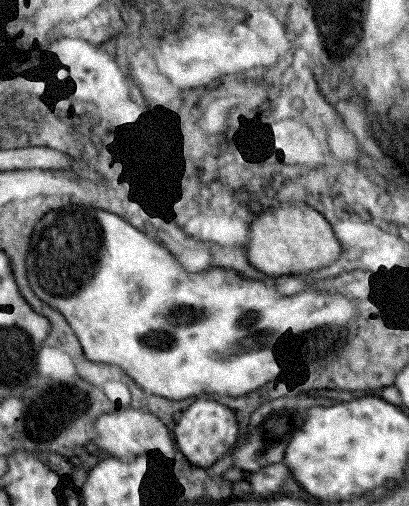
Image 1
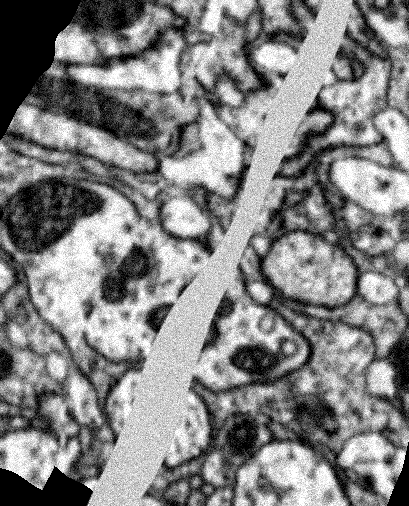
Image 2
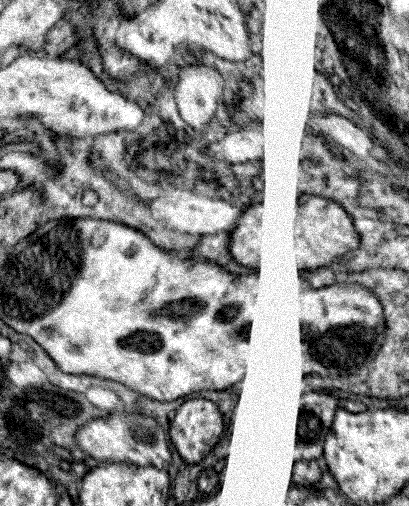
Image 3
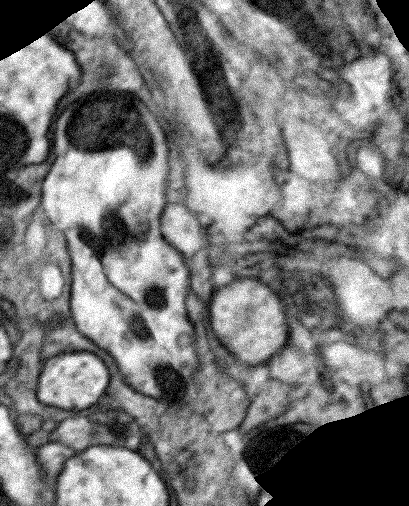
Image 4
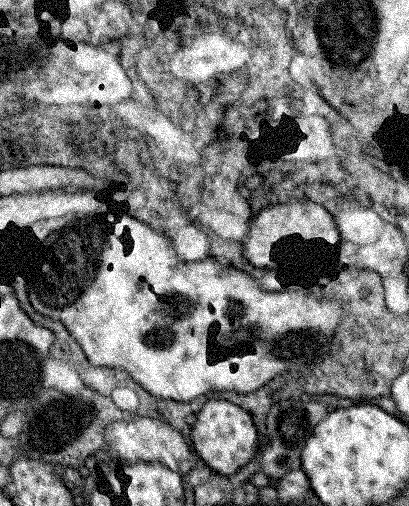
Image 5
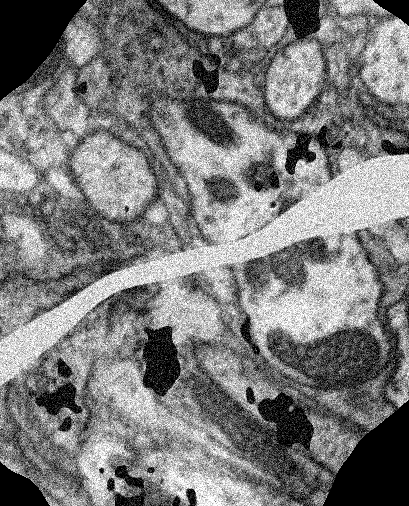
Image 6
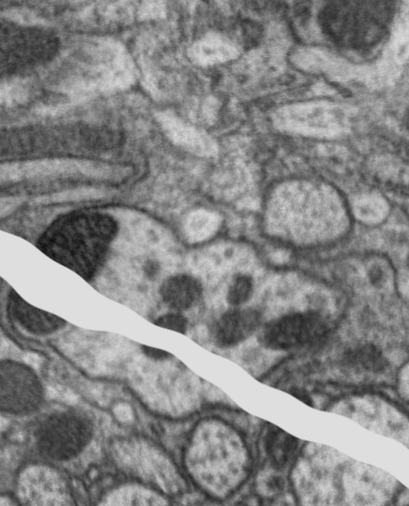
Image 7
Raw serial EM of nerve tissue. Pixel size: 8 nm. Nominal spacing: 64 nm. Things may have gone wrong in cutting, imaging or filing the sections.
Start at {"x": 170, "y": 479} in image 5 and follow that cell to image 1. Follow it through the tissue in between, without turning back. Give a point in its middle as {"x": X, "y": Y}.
{"x": 118, "y": 497}

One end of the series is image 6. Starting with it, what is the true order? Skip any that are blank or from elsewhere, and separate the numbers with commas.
6, 4, 2, 7, 5, 1, 3

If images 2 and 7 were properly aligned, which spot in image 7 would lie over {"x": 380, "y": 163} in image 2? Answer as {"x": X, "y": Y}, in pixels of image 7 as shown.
{"x": 327, "y": 97}

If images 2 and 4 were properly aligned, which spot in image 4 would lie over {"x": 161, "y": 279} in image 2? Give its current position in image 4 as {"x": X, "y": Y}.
{"x": 137, "y": 272}

